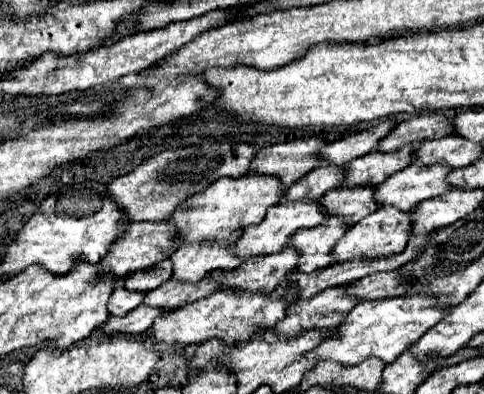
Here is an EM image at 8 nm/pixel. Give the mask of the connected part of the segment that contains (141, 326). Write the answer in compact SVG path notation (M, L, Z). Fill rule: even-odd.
M140 304L138 308L134 308L132 312L128 312L124 318L116 318L110 316L108 322L102 326L102 330L106 334L138 334L148 330L156 318L160 318L160 314L166 314L168 310L154 310L152 306Z

